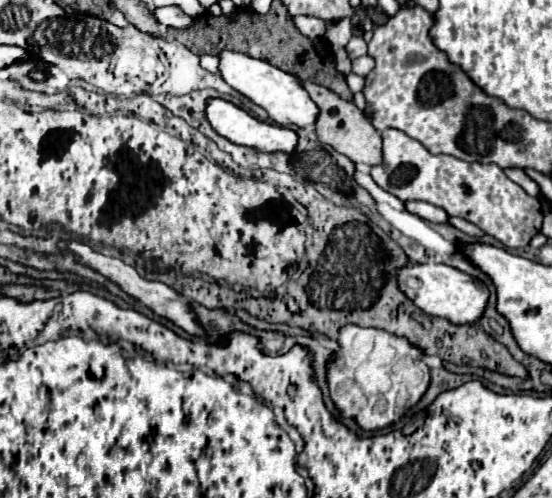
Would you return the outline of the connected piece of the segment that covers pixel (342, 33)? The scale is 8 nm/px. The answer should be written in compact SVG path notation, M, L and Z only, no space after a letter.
M349 18L327 28L323 36L324 42L334 51L344 48L352 36L352 25Z

